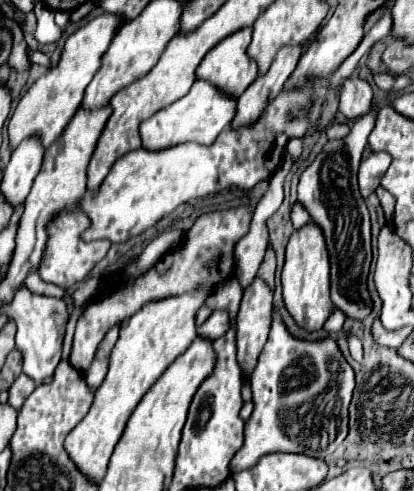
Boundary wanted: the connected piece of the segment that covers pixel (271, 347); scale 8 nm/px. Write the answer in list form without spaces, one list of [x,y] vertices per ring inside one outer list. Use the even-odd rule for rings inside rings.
[[[273,313],[273,325],[267,339],[267,345],[263,353],[259,355],[259,363],[255,371],[249,377],[251,389],[253,389],[253,415],[245,423],[245,443],[235,453],[231,461],[231,473],[249,469],[255,465],[263,455],[285,451],[285,453],[303,453],[317,459],[327,459],[347,437],[349,431],[349,403],[351,393],[355,387],[355,375],[345,357],[341,355],[335,339],[323,339],[323,341],[299,341],[289,335],[285,325],[279,321],[279,315]]]

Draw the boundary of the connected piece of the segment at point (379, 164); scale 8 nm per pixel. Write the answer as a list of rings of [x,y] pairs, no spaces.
[[[385,151],[381,153],[371,153],[367,159],[361,161],[359,167],[359,189],[363,197],[369,197],[381,183],[383,173],[389,169],[393,157]]]

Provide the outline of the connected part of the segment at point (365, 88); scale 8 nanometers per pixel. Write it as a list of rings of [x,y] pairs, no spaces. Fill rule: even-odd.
[[[357,75],[345,79],[341,87],[339,111],[345,115],[349,123],[363,117],[371,109],[371,101],[373,101],[373,87],[367,81],[359,79]]]

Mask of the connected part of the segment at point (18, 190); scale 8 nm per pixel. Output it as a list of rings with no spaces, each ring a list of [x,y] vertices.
[[[35,135],[23,139],[13,149],[11,161],[5,167],[5,175],[3,175],[3,183],[1,183],[1,191],[13,207],[23,203],[25,197],[29,195],[33,179],[37,177],[37,173],[41,169],[43,153],[45,153],[45,149],[43,149],[39,137],[35,137]]]

